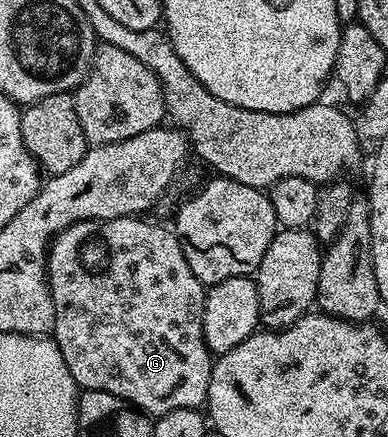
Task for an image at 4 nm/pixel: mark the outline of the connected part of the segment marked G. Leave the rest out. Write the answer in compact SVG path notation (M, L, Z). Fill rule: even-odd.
M123 216L109 220L80 220L62 230L52 242L48 250L48 285L54 302L56 327L54 339L58 350L62 350L62 358L66 358L66 366L70 366L70 374L74 374L77 389L90 392L105 392L122 398L134 408L152 418L165 416L170 410L205 407L210 386L210 374L214 363L214 353L206 346L204 337L204 297L206 286L190 270L190 262L186 262L186 254L180 245L180 239L171 227L163 228L160 224L151 224L140 216Z

